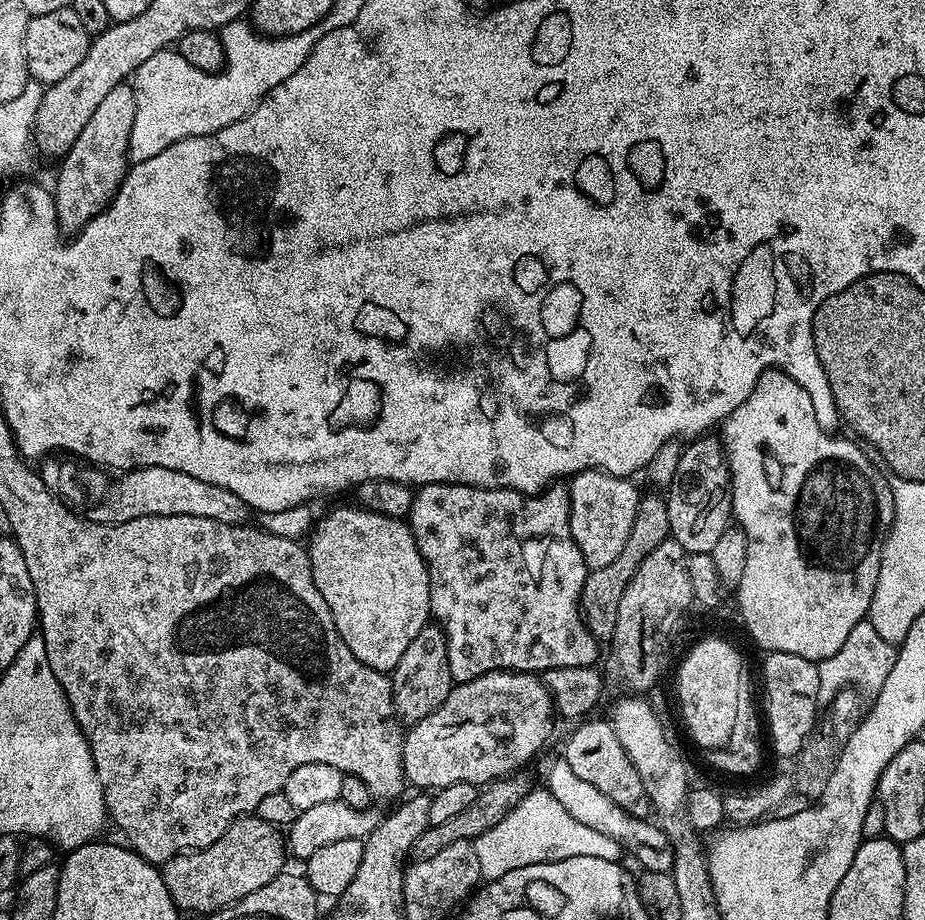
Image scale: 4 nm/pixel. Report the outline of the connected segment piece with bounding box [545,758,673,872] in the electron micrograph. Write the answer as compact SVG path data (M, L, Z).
M562 758L549 768L546 774L546 790L558 799L558 802L565 807L566 812L572 818L577 818L578 822L585 823L586 826L593 827L600 834L606 834L607 837L614 838L621 844L623 849L628 849L633 856L642 864L640 865L645 871L649 872L669 872L673 864L672 844L664 829L657 823L650 823L649 819L632 816L622 810L621 807L610 798L606 798L600 790L597 790L590 784L578 778L570 770L570 764Z

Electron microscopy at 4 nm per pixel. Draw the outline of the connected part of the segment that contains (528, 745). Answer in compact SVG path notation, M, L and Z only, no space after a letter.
M487 672L465 684L456 684L438 710L407 729L401 760L405 781L413 784L416 790L435 790L454 782L483 786L515 773L523 769L520 767L543 746L552 716L554 701L539 675L530 672Z

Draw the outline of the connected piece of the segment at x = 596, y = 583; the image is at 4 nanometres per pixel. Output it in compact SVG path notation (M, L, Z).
M645 491L640 497L634 526L630 526L630 538L626 538L626 546L622 546L622 550L618 550L618 558L614 558L614 562L606 562L599 568L591 569L582 586L580 614L584 618L584 625L587 626L597 642L611 641L614 634L614 622L618 622L618 602L622 602L622 590L626 590L626 586L630 582L630 578L634 578L638 566L642 566L642 558L646 558L646 554L650 554L650 550L654 550L654 546L669 539L668 501L659 491L649 491Z

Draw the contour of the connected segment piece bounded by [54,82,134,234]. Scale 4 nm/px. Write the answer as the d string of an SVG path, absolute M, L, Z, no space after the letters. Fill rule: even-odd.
M131 83L114 86L106 98L90 114L90 122L59 161L54 199L56 218L65 233L72 234L97 216L111 202L112 196L128 171L128 139L130 126L134 126L134 94Z

